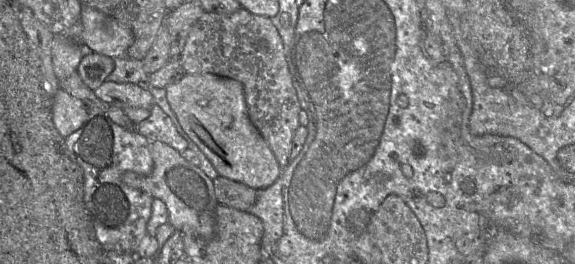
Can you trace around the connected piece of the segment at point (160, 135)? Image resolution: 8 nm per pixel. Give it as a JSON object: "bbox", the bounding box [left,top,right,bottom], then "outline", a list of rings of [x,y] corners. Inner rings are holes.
{"bbox":[136,103,188,152],"outline":[[[155,103],[148,118],[136,124],[136,131],[149,141],[160,141],[183,152],[188,148],[187,140],[180,135],[171,118]]]}

